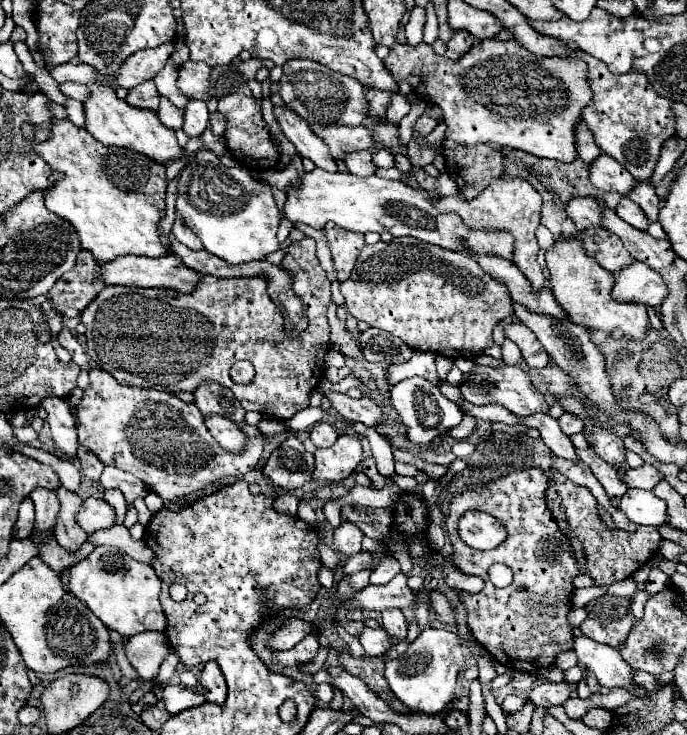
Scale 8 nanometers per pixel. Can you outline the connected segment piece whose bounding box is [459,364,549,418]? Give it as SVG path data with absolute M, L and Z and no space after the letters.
M475 366L475 378L471 378L471 386L459 386L461 394L467 402L483 406L483 404L501 404L513 414L525 418L533 416L537 412L549 414L549 404L547 398L535 390L535 386L529 380L529 374L523 372L519 366L503 366L503 370L487 370L485 366Z

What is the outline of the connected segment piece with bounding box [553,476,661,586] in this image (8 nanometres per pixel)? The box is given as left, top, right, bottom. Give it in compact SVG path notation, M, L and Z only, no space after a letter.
M559 476L553 482L553 486L559 492L559 498L565 506L571 530L583 542L583 548L585 548L585 554L587 554L585 574L589 574L595 580L597 586L605 586L605 584L613 584L613 582L629 578L639 566L647 564L659 552L659 544L661 544L659 530L651 530L651 526L639 526L637 532L609 530L603 524L603 520L599 518L597 500L593 498L593 494L587 488L579 486L571 480L563 482Z

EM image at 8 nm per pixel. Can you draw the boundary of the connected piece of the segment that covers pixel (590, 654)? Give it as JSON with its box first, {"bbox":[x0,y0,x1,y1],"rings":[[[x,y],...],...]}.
{"bbox":[575,636,649,698],"rings":[[[587,636],[575,638],[575,654],[581,666],[587,666],[601,686],[625,688],[633,698],[649,698],[649,692],[633,682],[633,668],[623,660],[617,648],[599,644]]]}

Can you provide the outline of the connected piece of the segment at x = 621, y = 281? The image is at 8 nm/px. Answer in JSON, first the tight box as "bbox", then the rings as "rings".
{"bbox":[613,262,669,306],"rings":[[[635,262],[625,266],[615,274],[613,296],[621,302],[639,302],[649,306],[659,306],[667,298],[669,290],[659,272],[651,270],[647,264]]]}

